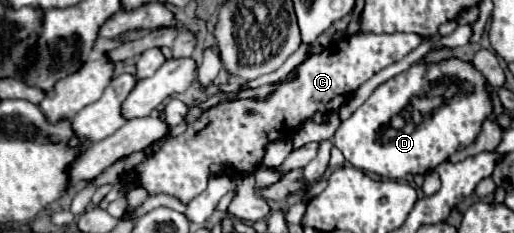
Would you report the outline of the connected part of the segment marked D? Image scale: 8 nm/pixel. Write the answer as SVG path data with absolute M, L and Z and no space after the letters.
M459 57L443 59L439 63L415 63L405 73L381 83L371 97L339 125L333 137L333 145L345 155L345 159L367 173L377 173L385 179L405 179L405 175L425 175L437 165L445 163L455 151L475 143L481 125L493 113L493 101L487 91L485 75L471 63Z

